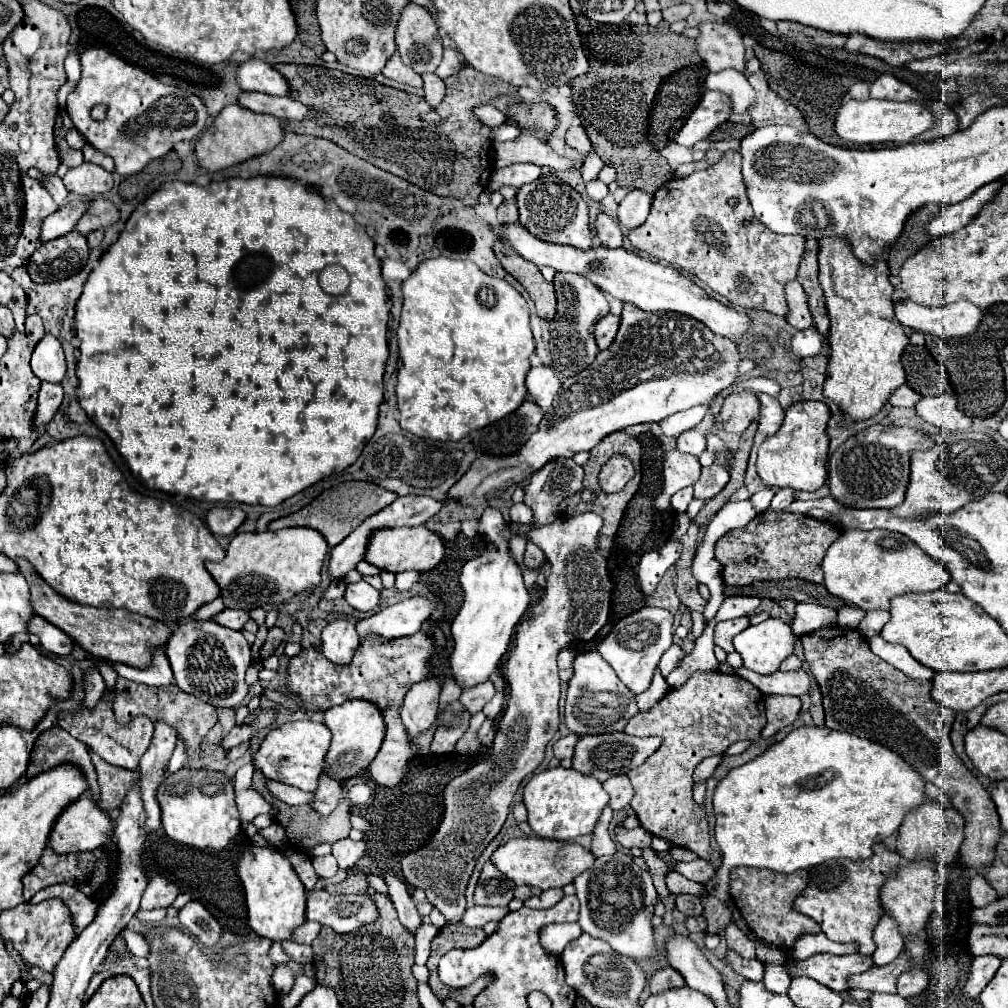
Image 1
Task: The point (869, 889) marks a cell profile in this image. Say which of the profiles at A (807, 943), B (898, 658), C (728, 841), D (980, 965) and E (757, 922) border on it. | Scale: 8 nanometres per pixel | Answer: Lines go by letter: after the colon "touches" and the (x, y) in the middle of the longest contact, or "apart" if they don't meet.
A: touches (839, 942)
B: apart
C: touches (848, 858)
D: apart
E: touches (803, 913)

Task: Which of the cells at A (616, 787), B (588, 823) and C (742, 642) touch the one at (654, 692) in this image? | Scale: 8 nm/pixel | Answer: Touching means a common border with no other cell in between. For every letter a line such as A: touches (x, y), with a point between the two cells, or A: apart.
A: apart
B: apart
C: apart

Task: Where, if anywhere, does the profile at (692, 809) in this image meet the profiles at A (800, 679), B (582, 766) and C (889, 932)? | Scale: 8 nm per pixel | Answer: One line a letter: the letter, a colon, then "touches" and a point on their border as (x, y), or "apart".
A: touches (746, 679)
B: touches (643, 736)
C: apart

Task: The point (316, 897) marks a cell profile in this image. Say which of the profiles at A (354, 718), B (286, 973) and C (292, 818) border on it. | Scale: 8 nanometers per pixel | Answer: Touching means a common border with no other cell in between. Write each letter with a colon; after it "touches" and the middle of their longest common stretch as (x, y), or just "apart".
A: apart
B: apart
C: apart

